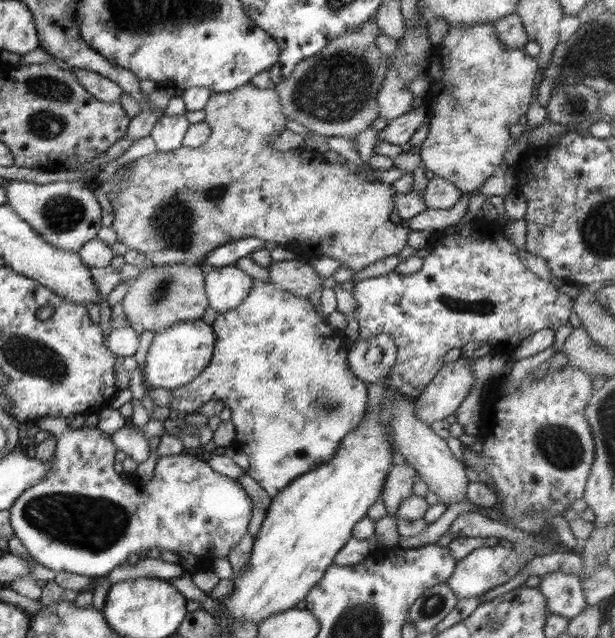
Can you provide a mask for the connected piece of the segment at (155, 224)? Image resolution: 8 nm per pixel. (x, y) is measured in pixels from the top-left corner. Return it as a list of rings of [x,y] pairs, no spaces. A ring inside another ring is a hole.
[[[248,83],[232,92],[212,93],[207,102],[207,106],[203,110],[206,115],[203,122],[206,122],[210,128],[209,140],[206,140],[203,146],[199,148],[182,146],[171,152],[157,151],[132,161],[129,164],[129,176],[125,178],[125,184],[120,185],[118,191],[114,189],[110,193],[109,201],[114,210],[114,220],[111,227],[116,232],[117,242],[124,244],[129,250],[136,250],[142,253],[148,261],[152,262],[153,266],[163,267],[175,264],[198,265],[205,260],[208,253],[216,248],[220,248],[220,246],[228,245],[234,240],[258,238],[264,242],[275,242],[278,246],[285,247],[291,251],[296,247],[300,248],[300,246],[302,248],[316,250],[316,254],[334,258],[334,260],[340,262],[342,267],[357,272],[366,268],[366,266],[372,266],[372,264],[378,262],[378,260],[382,260],[382,258],[396,256],[406,246],[409,246],[409,227],[392,222],[390,214],[396,210],[396,212],[402,215],[402,219],[408,221],[414,218],[414,216],[418,216],[420,212],[424,212],[427,206],[424,203],[424,199],[418,195],[418,192],[409,191],[406,194],[400,194],[396,192],[394,187],[392,188],[392,186],[384,181],[359,177],[356,174],[352,174],[349,168],[344,165],[328,163],[323,153],[313,150],[307,145],[286,152],[280,152],[271,148],[269,139],[287,128],[287,117],[281,112],[281,102],[278,93],[274,89],[261,89],[252,83]]]

